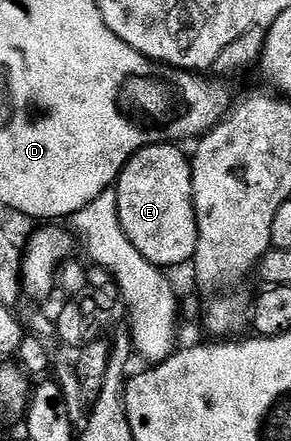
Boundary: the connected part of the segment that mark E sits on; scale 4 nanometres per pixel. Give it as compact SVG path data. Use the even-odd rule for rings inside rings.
M170 141L152 143L142 147L126 163L126 168L118 175L118 220L132 245L150 263L163 269L171 269L177 263L189 264L196 253L198 244L198 222L194 212L194 190L192 189L192 163L181 151L181 146Z

